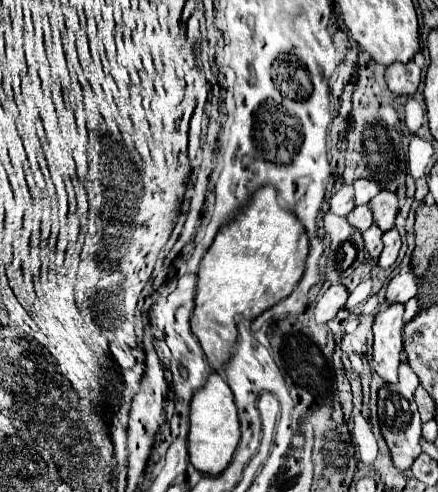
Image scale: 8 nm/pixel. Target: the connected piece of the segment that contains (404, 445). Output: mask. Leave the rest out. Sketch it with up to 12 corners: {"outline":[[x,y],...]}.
{"outline":[[403,359],[379,389],[379,425],[397,469],[421,453],[419,381]]}

